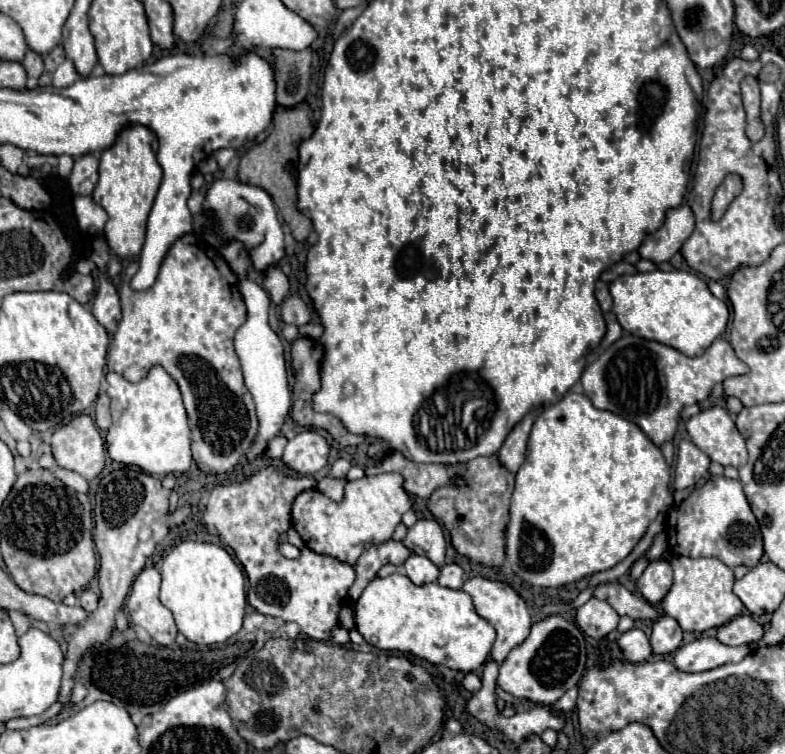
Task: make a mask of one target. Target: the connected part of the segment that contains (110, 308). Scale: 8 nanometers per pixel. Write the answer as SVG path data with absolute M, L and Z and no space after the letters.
M97 269L95 273L100 281L95 301L93 301L93 315L109 333L115 333L117 325L119 325L119 319L121 319L119 295L117 295L113 284L105 279L100 270Z

